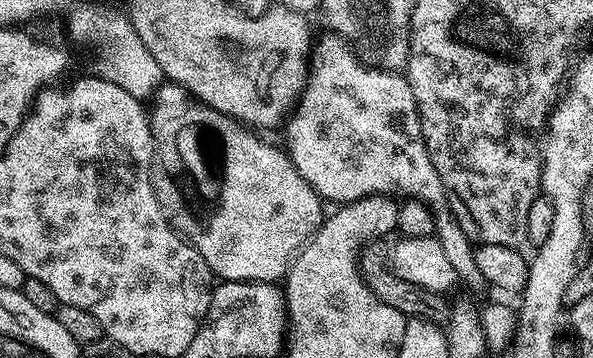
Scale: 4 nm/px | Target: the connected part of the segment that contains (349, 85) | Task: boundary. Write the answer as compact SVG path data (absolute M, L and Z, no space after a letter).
M331 34L325 37L325 40L315 41L304 95L286 124L286 151L298 174L306 178L321 201L333 200L333 205L336 206L367 196L397 194L396 192L402 192L403 197L423 200L434 206L443 205L446 200L444 187L424 145L420 115L407 75L367 67L339 37Z

